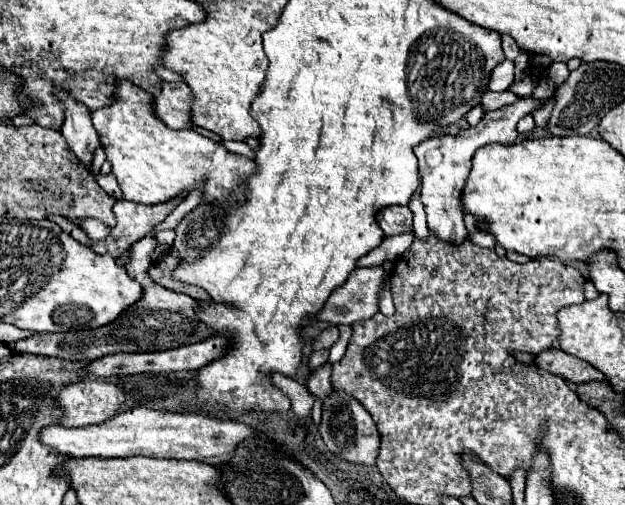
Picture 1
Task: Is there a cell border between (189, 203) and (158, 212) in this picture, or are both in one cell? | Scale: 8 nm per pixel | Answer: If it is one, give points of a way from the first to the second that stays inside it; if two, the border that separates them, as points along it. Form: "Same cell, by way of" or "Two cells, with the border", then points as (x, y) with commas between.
Two cells, with the border (152, 235), (153, 228), (155, 228), (158, 224), (161, 224), (161, 222), (163, 222), (166, 219), (166, 217), (188, 196), (188, 193)

